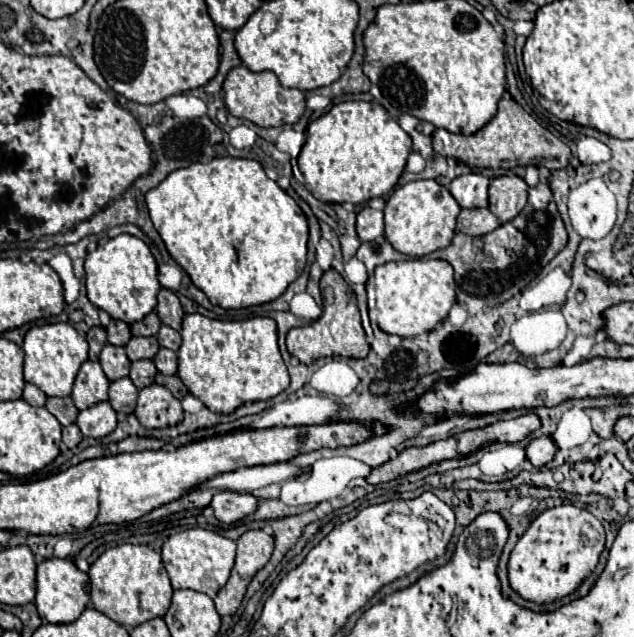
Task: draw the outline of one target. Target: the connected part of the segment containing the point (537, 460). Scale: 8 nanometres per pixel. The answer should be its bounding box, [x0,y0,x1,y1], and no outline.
[526,436,556,468]

